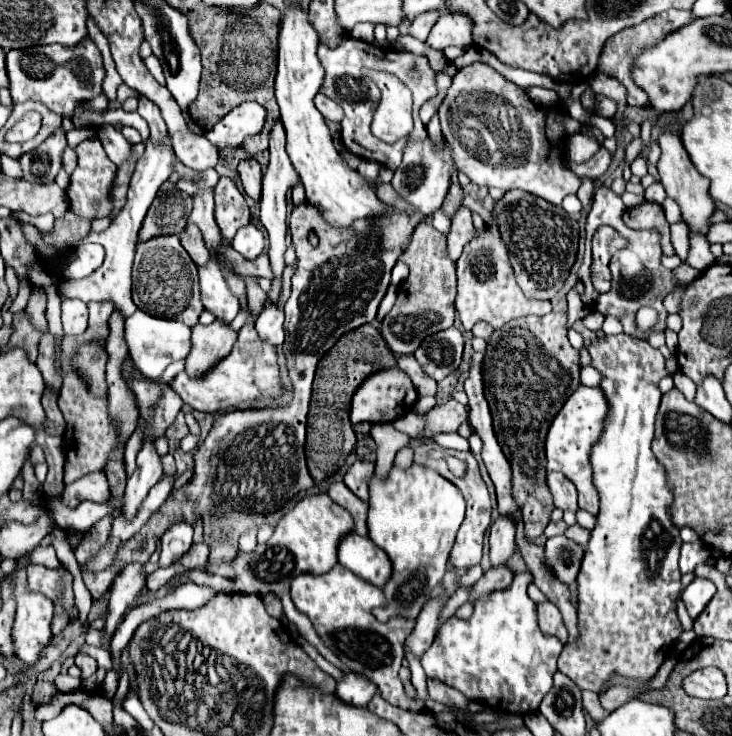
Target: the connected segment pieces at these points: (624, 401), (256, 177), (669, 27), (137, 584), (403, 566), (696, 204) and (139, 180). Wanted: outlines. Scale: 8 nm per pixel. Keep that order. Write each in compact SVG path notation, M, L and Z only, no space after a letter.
M626 333L594 339L588 347L592 355L592 367L602 373L602 391L606 393L610 413L604 423L604 433L592 449L594 485L600 491L598 525L586 545L582 569L578 573L578 643L566 645L558 659L558 671L568 675L580 689L600 693L614 675L630 681L648 681L656 675L664 663L668 651L678 641L682 625L674 611L674 599L680 595L680 547L682 539L672 525L668 505L672 503L672 491L666 485L666 471L654 457L650 443L654 439L654 419L660 405L658 383L662 377L673 376L666 371L662 353L650 347L648 341L630 337Z
M246 159L240 161L238 165L238 173L242 179L242 187L246 191L248 197L252 197L254 201L260 199L260 191L262 191L262 171L256 159Z
M670 9L662 15L656 15L653 18L647 19L638 25L638 27L628 27L626 31L620 31L618 35L610 37L606 41L606 47L602 49L602 55L598 59L598 71L616 77L626 89L628 89L628 105L632 107L648 107L648 95L646 91L642 91L634 79L630 77L630 63L634 63L634 58L638 57L640 52L647 46L653 46L660 43L666 35L670 35L670 31L678 31L678 27L684 27L686 23L692 23L692 13L690 11L680 11L680 9Z
M128 565L114 581L110 589L110 605L108 605L108 619L106 619L106 637L112 639L118 623L124 619L128 607L136 601L140 589L146 585L142 573L142 565Z
M412 463L408 469L392 465L386 479L370 477L370 539L388 553L394 573L384 587L388 605L374 609L378 621L394 615L418 617L422 605L430 599L432 589L442 581L456 531L464 519L464 499L456 485L436 471Z
M662 133L660 139L660 149L662 149L662 157L658 161L658 175L660 175L660 183L664 185L664 191L668 197L672 197L678 205L680 205L680 211L682 211L682 219L686 221L688 225L688 231L690 233L700 233L700 235L706 235L706 231L710 229L712 221L710 217L714 215L714 201L710 199L710 193L708 193L708 179L704 179L696 167L692 165L680 137L676 133Z
M166 135L166 139L162 139L162 143L150 143L150 139L148 139L144 145L146 145L146 151L138 159L138 165L136 165L136 171L132 175L132 183L128 189L128 201L126 201L124 209L120 211L120 215L116 215L114 223L110 223L110 227L106 231L90 233L84 239L73 244L74 247L89 242L104 245L104 249L106 249L104 263L94 273L90 273L88 277L82 277L78 281L68 281L62 287L62 293L66 297L80 299L84 303L88 303L88 301L110 301L114 305L114 309L120 311L124 317L128 317L136 311L136 305L134 305L132 293L130 293L130 271L132 271L134 247L138 243L138 231L142 227L142 219L146 217L146 211L152 205L154 195L158 193L160 185L172 175L174 163L176 163L174 149L170 147L170 135Z

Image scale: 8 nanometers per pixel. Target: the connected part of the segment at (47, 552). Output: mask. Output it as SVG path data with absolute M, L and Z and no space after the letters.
M38 545L34 551L30 551L26 555L26 559L28 559L28 563L40 563L40 565L46 565L46 567L58 567L60 565L52 545L48 545L48 547Z

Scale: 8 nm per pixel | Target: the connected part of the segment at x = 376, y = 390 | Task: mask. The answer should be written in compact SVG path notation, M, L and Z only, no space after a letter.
M396 367L386 369L386 371L376 371L354 393L354 399L352 399L352 405L350 405L350 421L352 423L360 423L360 421L390 423L390 421L398 419L400 415L408 413L414 407L416 399L418 399L418 393L416 393L410 377L406 373L402 373Z

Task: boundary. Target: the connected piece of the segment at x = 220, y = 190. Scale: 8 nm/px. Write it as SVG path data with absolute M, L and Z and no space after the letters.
M220 177L218 185L214 187L214 199L216 199L216 223L222 235L228 241L232 241L236 231L242 225L250 223L250 209L246 205L246 199L238 191L234 181L228 177Z

